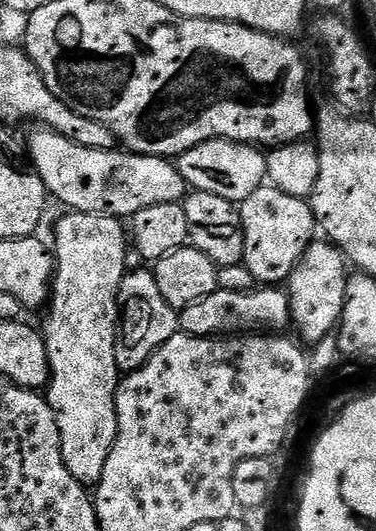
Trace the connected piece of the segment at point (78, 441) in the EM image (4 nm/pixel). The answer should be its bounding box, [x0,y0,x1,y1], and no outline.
[41,211,129,486]

